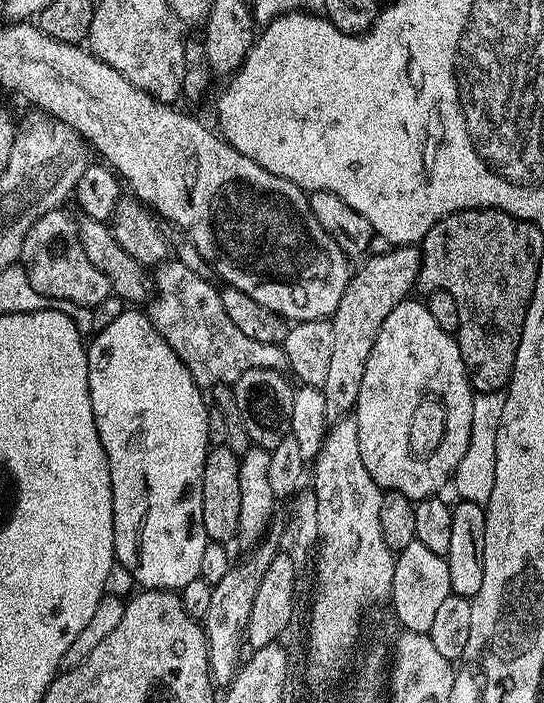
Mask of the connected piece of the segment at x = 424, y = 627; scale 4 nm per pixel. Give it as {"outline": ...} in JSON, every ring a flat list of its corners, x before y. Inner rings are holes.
{"outline":[[411,542,405,548,401,549,396,556,396,565,394,566,393,592,390,601,391,611,396,611,396,620,401,625,401,629,410,632,428,633,431,628,431,622,434,620,436,608,442,604,453,591,448,561,445,557,439,556,433,550,428,550,424,544]]}

